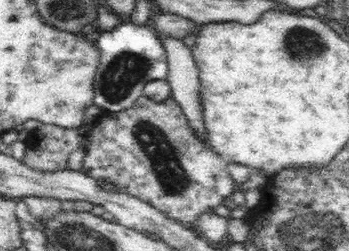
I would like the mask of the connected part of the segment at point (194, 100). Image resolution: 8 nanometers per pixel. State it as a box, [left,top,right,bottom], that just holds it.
[160,39,206,138]

